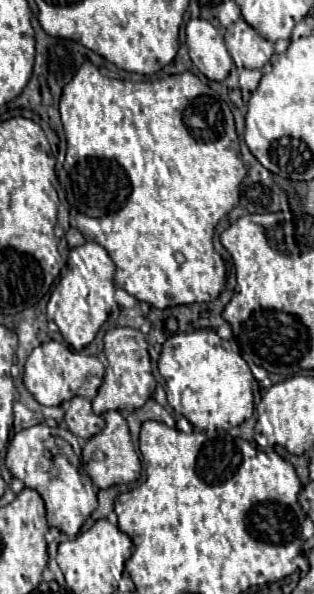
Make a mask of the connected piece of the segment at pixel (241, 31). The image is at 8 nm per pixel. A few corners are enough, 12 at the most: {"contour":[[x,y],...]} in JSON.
{"contour":[[243,18],[225,32],[237,66],[263,68],[273,42]]}

